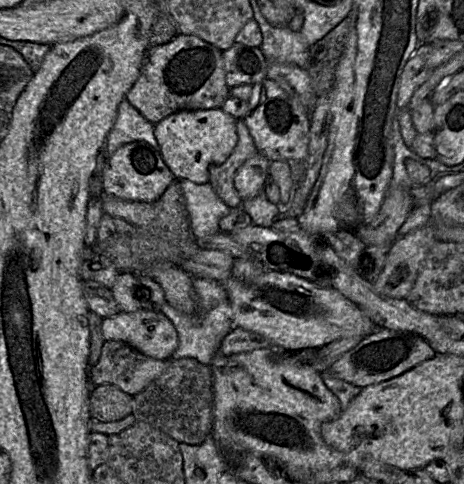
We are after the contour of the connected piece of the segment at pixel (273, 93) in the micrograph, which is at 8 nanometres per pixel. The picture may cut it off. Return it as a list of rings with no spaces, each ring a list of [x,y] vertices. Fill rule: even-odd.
[[[265,78],[252,85],[248,111],[241,119],[248,127],[257,152],[269,161],[304,161],[308,157],[309,113],[298,99],[273,80]]]

